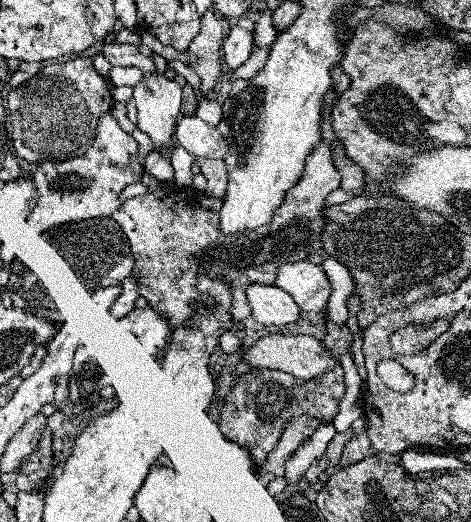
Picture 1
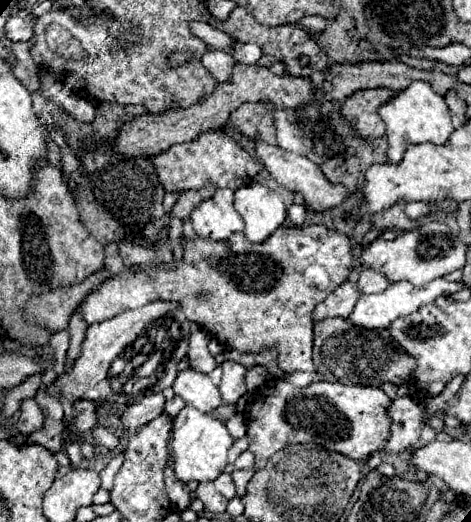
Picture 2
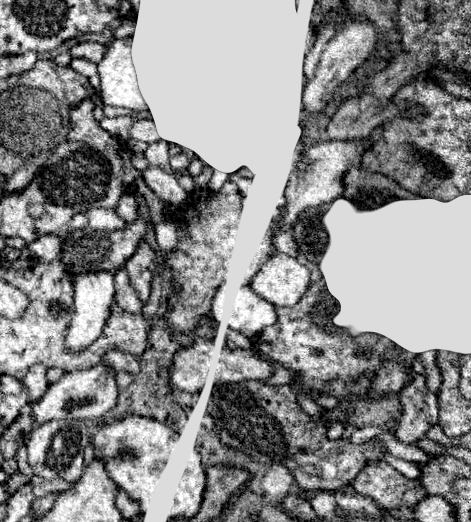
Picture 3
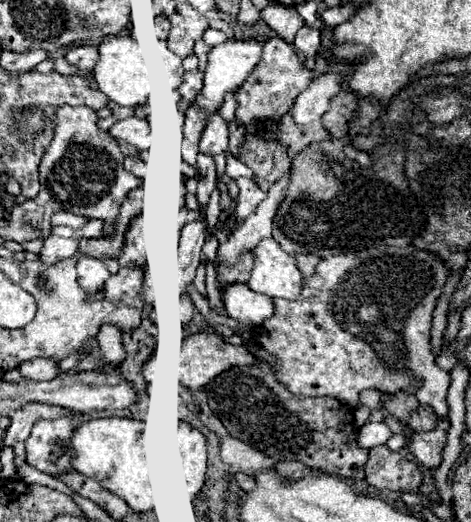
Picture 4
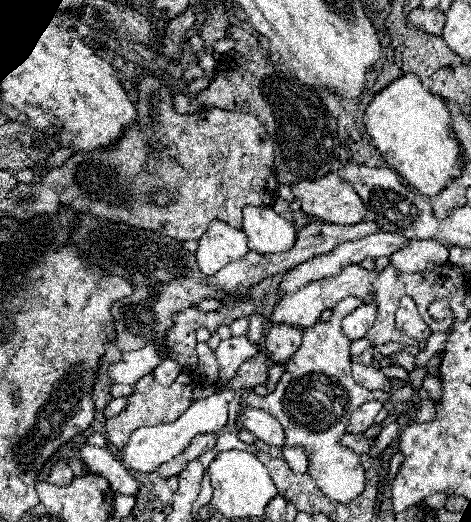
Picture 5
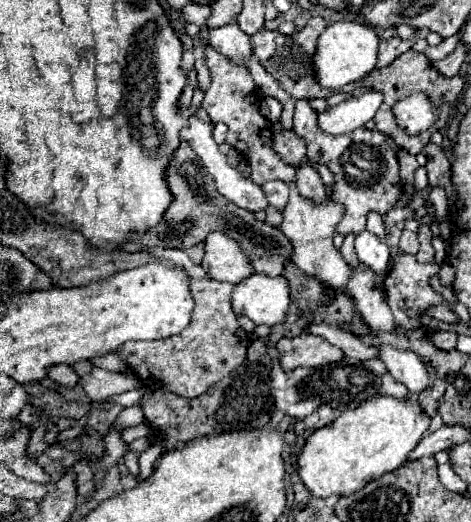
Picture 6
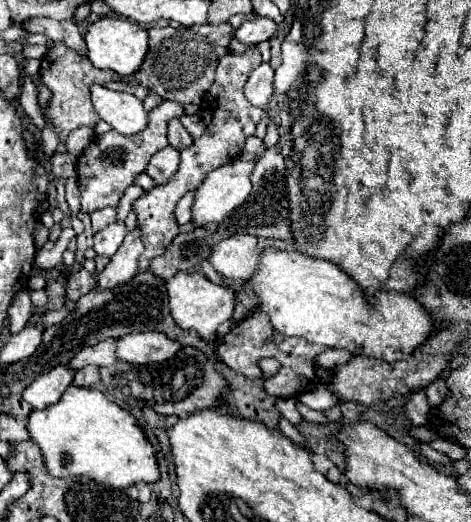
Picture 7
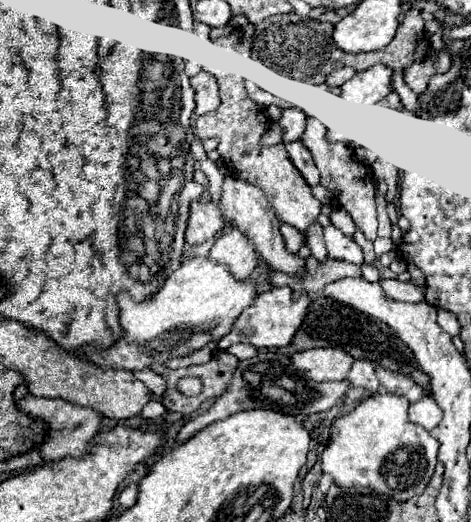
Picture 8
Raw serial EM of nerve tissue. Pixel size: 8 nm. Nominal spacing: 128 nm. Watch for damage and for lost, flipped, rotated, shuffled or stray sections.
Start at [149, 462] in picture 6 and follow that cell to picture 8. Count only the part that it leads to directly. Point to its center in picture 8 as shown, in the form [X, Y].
[266, 382]

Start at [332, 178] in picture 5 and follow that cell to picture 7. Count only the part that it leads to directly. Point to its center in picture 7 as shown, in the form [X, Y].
[137, 350]

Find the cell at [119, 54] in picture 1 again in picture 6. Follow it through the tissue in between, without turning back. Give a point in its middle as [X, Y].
[388, 50]

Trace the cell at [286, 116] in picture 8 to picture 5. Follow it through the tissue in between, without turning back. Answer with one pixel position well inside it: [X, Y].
[251, 372]

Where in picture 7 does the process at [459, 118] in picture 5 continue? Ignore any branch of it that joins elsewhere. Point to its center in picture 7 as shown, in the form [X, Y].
[8, 428]

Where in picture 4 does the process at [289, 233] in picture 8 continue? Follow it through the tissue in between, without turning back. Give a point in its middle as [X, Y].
[214, 140]

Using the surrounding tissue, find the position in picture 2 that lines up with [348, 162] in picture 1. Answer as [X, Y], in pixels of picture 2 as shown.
[95, 270]

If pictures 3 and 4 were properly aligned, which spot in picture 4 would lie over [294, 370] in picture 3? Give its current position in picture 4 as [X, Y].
[309, 365]

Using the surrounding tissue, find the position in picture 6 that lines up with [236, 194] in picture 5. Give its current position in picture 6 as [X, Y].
[206, 322]

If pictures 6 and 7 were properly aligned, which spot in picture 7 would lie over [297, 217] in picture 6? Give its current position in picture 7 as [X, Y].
[173, 217]

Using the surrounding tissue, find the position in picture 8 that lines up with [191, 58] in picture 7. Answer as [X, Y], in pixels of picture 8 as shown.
[282, 51]

